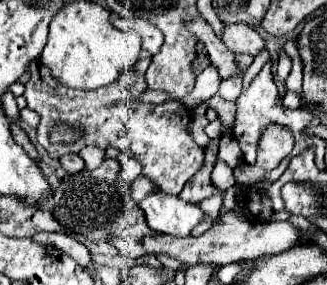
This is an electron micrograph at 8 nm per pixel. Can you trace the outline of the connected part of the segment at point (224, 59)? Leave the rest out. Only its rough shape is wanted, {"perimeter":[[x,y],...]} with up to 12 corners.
{"perimeter":[[205,19],[189,21],[209,53],[211,65],[221,79],[229,79],[239,69],[235,53],[223,45]]}

